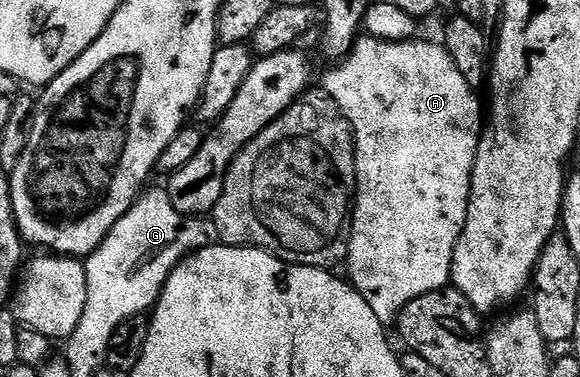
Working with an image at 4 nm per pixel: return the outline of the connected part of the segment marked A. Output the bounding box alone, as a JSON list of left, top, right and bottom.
[320,35,483,327]

